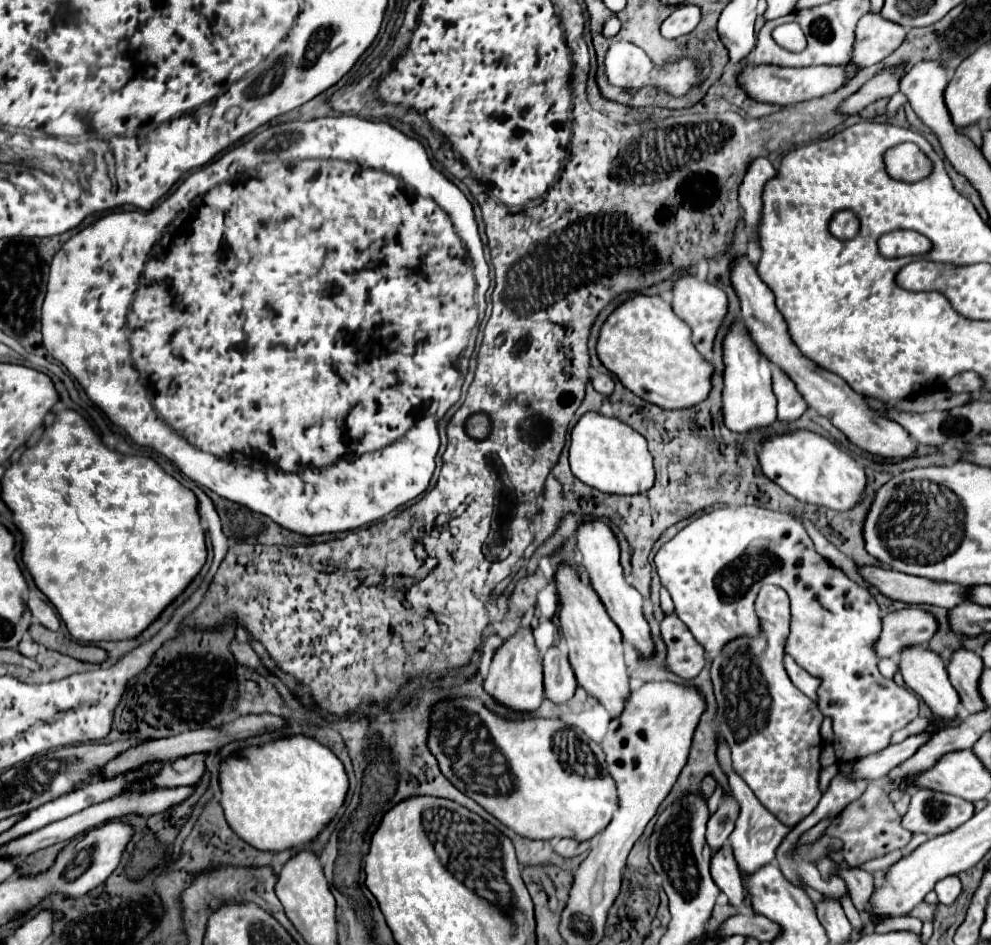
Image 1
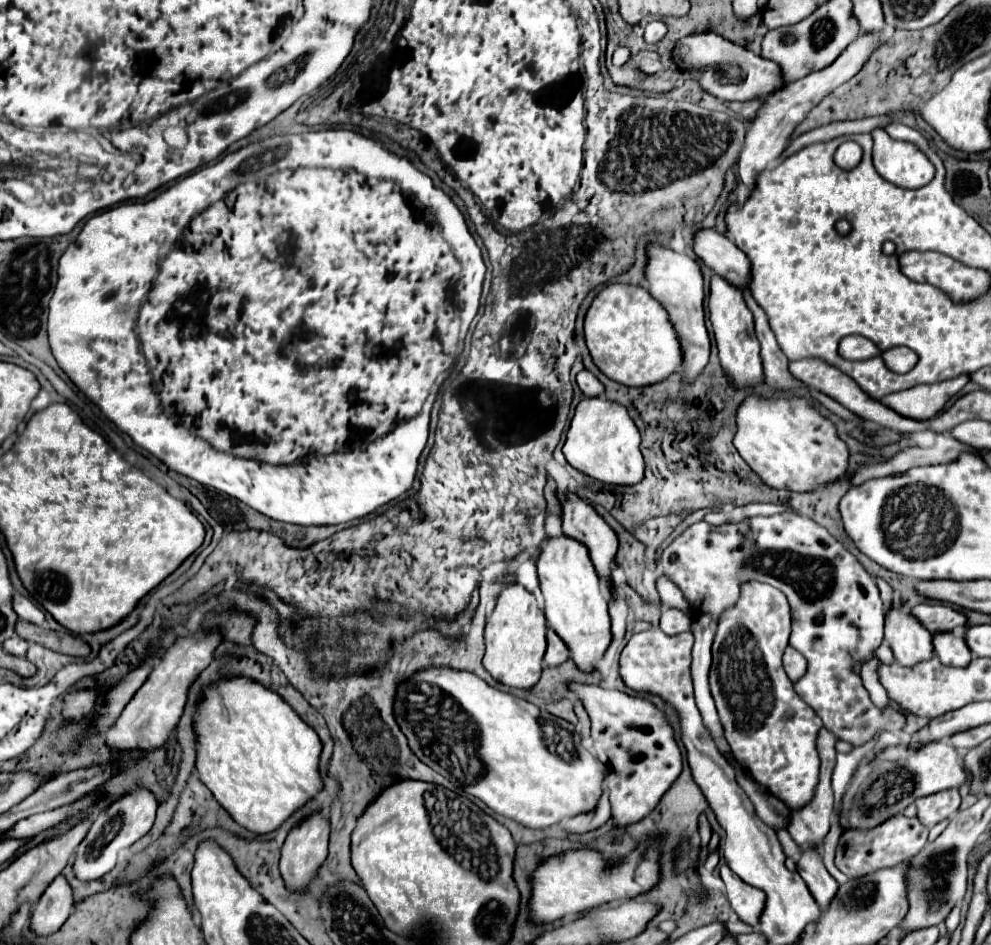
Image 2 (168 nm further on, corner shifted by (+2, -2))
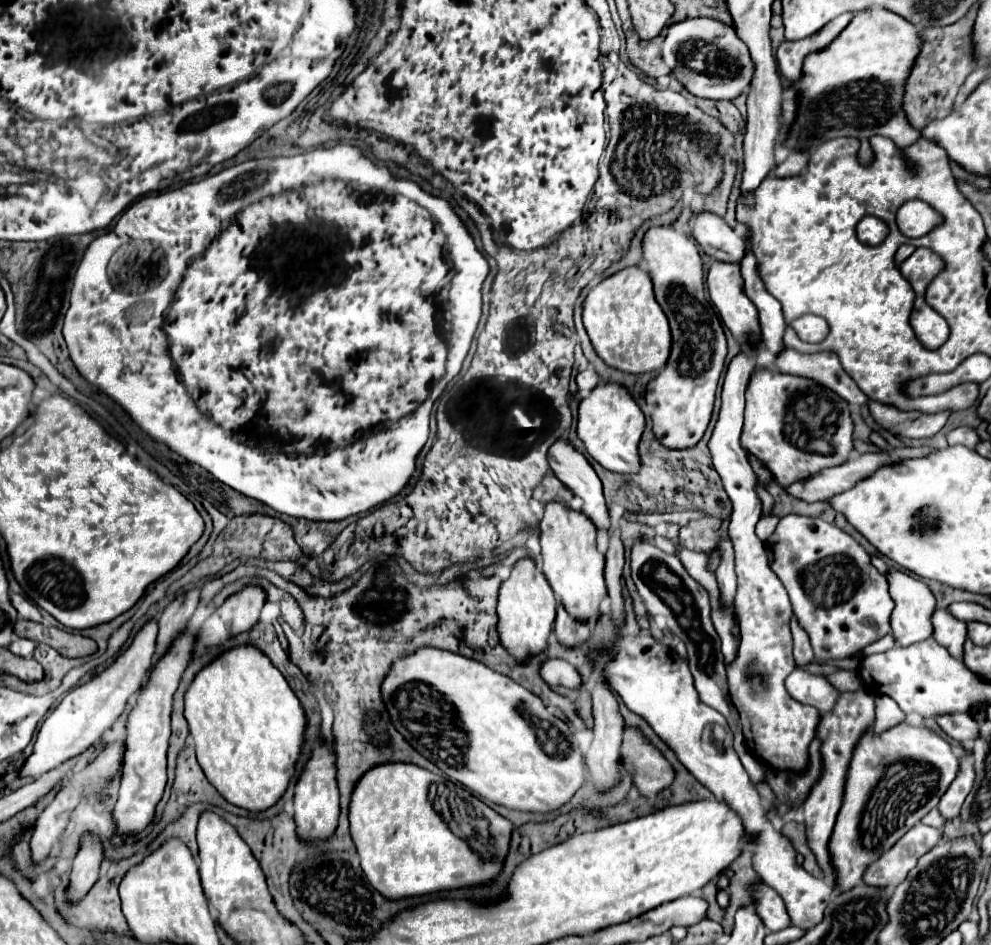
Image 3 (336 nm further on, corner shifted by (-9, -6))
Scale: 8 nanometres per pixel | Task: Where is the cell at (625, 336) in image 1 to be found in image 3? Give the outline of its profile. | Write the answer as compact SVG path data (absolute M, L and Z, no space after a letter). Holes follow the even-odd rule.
M626 267L598 285L582 301L582 323L598 357L624 373L648 373L664 367L672 347L668 319L654 299L652 279L640 267Z

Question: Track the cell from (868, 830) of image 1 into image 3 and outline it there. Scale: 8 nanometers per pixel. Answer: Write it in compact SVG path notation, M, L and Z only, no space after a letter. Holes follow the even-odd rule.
M918 823L912 827L890 851L886 851L864 875L864 883L870 887L896 887L900 885L908 871L916 865L920 855L928 853L942 837L942 831Z

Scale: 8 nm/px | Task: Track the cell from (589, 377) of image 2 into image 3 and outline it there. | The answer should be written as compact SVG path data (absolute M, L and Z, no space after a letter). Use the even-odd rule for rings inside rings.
M588 367L586 371L580 371L580 373L576 375L576 383L578 383L578 395L582 397L582 395L590 393L590 391L598 385L598 375L596 375L594 369Z

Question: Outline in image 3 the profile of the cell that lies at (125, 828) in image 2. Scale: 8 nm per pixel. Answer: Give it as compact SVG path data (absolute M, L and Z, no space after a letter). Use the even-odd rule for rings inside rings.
M182 633L172 645L160 655L156 667L152 667L148 681L140 689L136 703L130 705L126 713L126 751L124 765L120 769L120 797L114 807L114 817L118 823L118 833L138 833L142 831L154 815L156 803L162 799L166 785L166 749L170 739L170 711L172 711L172 695L178 689L178 681L192 659L194 651L194 635Z

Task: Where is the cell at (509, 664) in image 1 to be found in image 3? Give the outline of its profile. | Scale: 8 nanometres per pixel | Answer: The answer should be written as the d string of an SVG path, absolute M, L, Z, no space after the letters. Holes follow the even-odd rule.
M520 559L512 567L510 577L502 583L498 599L498 617L500 641L518 661L524 661L530 653L540 653L546 649L552 623L556 617L556 599L548 579L544 577L542 569L534 559Z

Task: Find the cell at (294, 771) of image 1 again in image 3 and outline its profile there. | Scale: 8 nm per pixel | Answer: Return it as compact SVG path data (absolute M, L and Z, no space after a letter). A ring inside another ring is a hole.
M256 645L232 647L200 669L184 695L184 717L200 767L226 801L264 811L284 795L300 755L306 715L284 675Z

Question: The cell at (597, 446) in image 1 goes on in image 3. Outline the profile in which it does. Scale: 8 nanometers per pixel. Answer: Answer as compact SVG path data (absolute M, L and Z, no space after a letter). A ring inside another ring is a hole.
M598 383L592 393L580 401L578 407L578 437L584 441L586 451L606 469L614 473L636 473L640 467L638 457L638 443L644 431L644 413L640 411L638 403L632 399L630 391L620 383Z

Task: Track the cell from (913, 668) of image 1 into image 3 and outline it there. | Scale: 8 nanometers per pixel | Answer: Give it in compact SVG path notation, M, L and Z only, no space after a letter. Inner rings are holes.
M890 569L886 573L886 579L890 585L890 597L894 601L890 625L892 625L892 635L894 635L896 643L902 647L908 647L908 645L918 643L922 639L928 639L932 633L930 617L932 617L932 611L936 609L936 599L932 595L930 587L924 581L920 581L918 577L910 575L910 573L902 573L900 569Z

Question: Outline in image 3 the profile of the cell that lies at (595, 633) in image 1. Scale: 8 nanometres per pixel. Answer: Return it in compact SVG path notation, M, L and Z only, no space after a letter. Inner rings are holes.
M548 503L540 521L540 545L542 545L542 569L548 577L556 599L576 619L592 621L600 617L600 601L606 597L604 583L604 555L596 549L596 527L582 513L564 503Z

